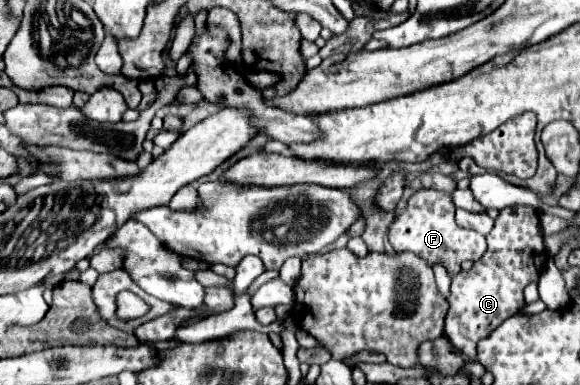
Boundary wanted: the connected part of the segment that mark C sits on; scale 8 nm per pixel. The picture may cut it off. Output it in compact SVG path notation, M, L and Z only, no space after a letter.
M510 206L500 210L486 240L488 250L484 256L472 270L462 270L452 278L448 296L450 310L446 316L446 334L460 352L470 356L470 360L476 360L476 344L524 306L524 288L530 280L538 280L546 262L540 218L530 206Z

